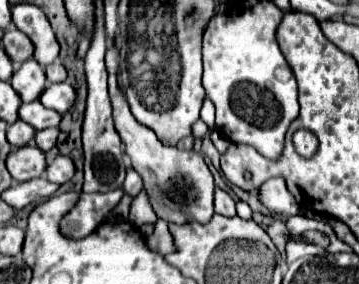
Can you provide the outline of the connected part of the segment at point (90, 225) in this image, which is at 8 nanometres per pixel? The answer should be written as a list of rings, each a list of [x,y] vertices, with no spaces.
[[[123,188],[113,190],[113,192],[105,192],[105,194],[81,194],[77,206],[65,216],[63,224],[83,224],[81,228],[65,228],[63,232],[69,234],[71,238],[85,238],[89,236],[105,218],[105,214],[109,214],[121,200],[123,196]]]

